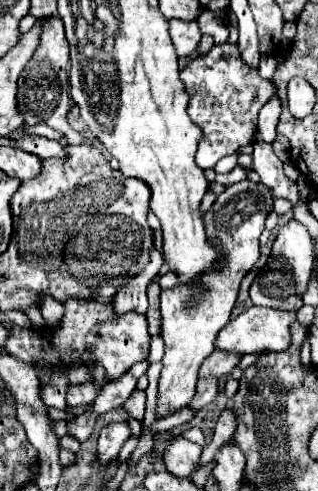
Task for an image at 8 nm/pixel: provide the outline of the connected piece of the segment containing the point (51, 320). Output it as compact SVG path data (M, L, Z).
M45 298L43 306L41 306L41 314L43 314L43 318L45 318L45 324L47 324L49 328L57 328L57 326L61 324L63 312L65 312L63 304L59 304L59 302L53 302L53 298Z

